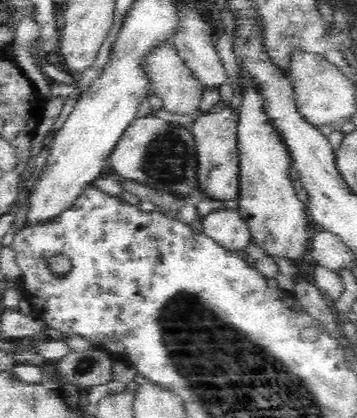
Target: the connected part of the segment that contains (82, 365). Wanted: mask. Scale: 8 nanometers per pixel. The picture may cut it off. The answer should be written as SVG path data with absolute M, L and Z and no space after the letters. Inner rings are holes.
M99 347L72 352L57 363L62 379L83 389L104 385L114 380L113 364L119 357Z

